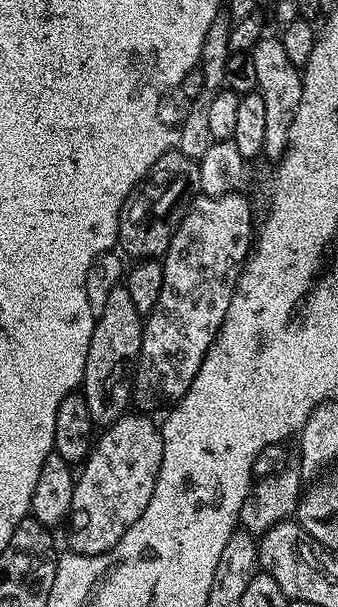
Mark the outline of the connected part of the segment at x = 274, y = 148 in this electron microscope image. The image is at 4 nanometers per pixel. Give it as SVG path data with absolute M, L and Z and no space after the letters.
M264 36L249 51L253 69L256 73L257 93L265 100L265 144L263 154L278 160L287 152L289 128L299 111L301 104L301 88L305 84L300 67L289 60L288 53L278 37Z

